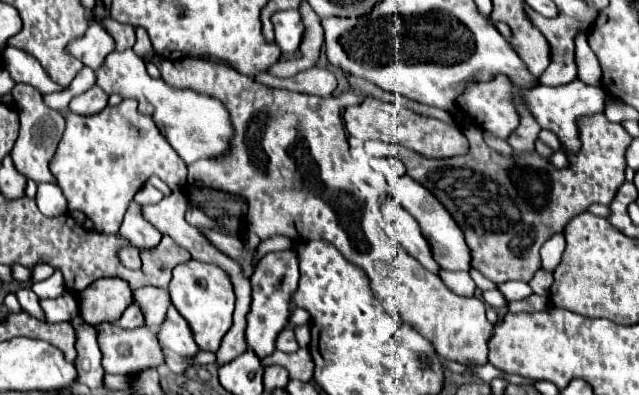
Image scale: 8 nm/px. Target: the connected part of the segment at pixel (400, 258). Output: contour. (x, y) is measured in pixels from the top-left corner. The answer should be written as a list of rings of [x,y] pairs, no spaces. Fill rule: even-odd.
[[[137,28],[137,54],[147,56],[161,72],[163,80],[171,86],[187,86],[195,90],[203,90],[205,94],[215,94],[221,102],[225,102],[231,122],[235,122],[235,138],[233,148],[227,158],[203,160],[189,166],[189,184],[209,186],[217,190],[229,190],[235,194],[247,196],[251,208],[247,210],[247,230],[257,234],[261,240],[271,238],[275,234],[287,234],[295,244],[305,244],[309,240],[327,240],[331,242],[347,260],[361,266],[371,280],[373,292],[399,308],[401,318],[409,322],[417,332],[421,332],[427,340],[433,342],[439,356],[457,362],[475,362],[485,364],[489,352],[489,338],[493,336],[493,324],[485,316],[485,304],[479,298],[465,298],[451,292],[439,276],[425,270],[397,240],[391,240],[387,232],[379,224],[379,216],[373,212],[373,204],[381,196],[381,182],[377,184],[377,176],[371,170],[361,170],[357,162],[349,154],[349,144],[345,136],[345,128],[341,122],[341,100],[335,96],[311,96],[281,88],[267,88],[255,82],[249,76],[239,74],[235,68],[219,62],[209,62],[201,58],[187,60],[167,60],[157,54],[151,46],[149,34],[143,28]],[[381,262],[377,268],[375,264]]]

